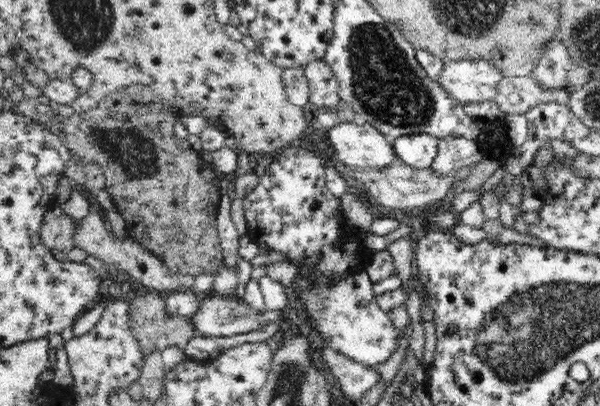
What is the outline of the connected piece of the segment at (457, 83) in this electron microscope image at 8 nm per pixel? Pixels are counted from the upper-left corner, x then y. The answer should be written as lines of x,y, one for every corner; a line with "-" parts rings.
459,60
447,63
437,80
462,103
480,103
497,96
498,84
505,77
490,60

